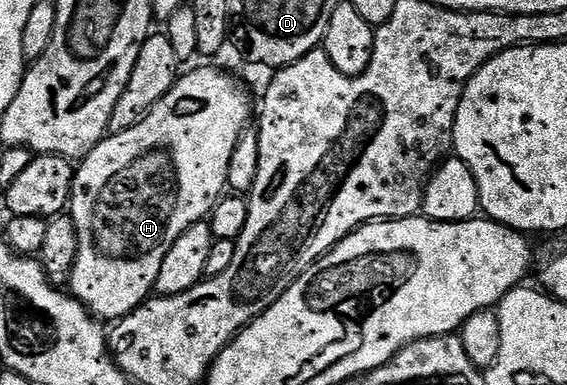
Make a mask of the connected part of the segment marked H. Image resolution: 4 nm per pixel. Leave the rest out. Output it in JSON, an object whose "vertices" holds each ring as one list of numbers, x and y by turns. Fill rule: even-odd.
{"vertices":[[198,67,195,71,188,72,187,75,185,72,172,90,140,122,132,125,132,129,124,129,124,133,115,135,107,134,106,138,101,139,77,164,74,172,74,192,70,194,68,214,78,229,79,246,74,268,70,270,68,276,68,287,75,298,82,300,90,308,92,315,104,321,107,321,106,319,117,321,123,319,125,315,132,314,139,305,151,298,156,288,156,277,160,277,160,265,164,265,164,257,168,257,168,249,172,249,174,242,191,225,205,220,227,190,228,165,232,161,232,153,236,149,238,138,241,137,243,131,247,130,246,121,249,117,251,120,252,111,250,115,248,99,232,76,225,75,224,72,217,71,214,67]]}

